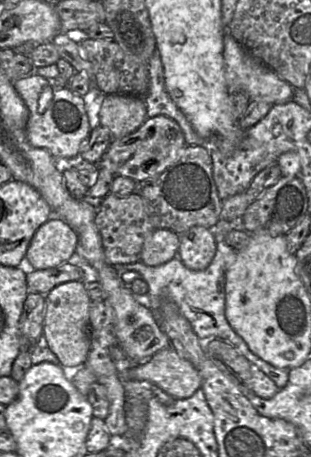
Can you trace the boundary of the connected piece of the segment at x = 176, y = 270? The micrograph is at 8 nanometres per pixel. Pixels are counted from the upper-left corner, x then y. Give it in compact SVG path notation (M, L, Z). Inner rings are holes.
M220 219L212 228L216 241L216 253L210 265L204 270L191 270L187 268L178 256L159 266L147 266L141 261L131 264L114 265L118 274L122 276L123 268L134 270L141 274L141 277L148 284L148 295L150 309L156 314L164 298L173 301L180 313L189 321L193 331L204 343L210 339L218 338L232 344L243 356L245 356L254 367L257 367L267 375L279 389L286 386L289 379L289 370L272 366L255 355L245 341L232 329L225 316L225 273L228 267L234 262L236 253L225 242L225 235L232 229L236 229L240 221L229 222Z

